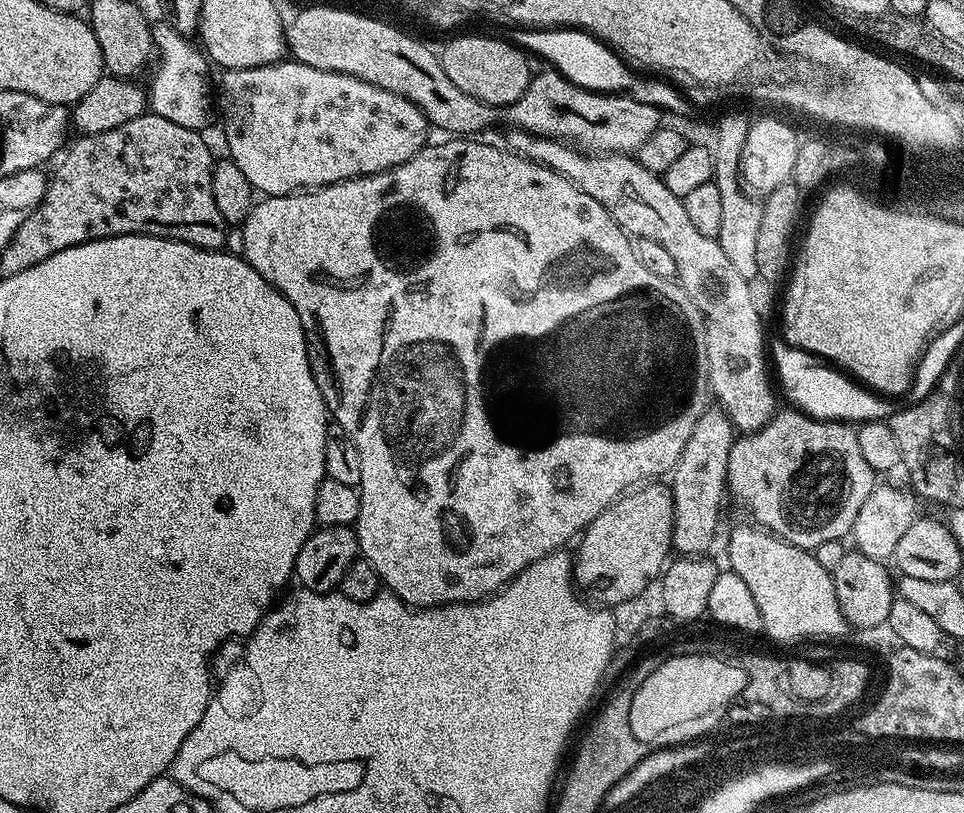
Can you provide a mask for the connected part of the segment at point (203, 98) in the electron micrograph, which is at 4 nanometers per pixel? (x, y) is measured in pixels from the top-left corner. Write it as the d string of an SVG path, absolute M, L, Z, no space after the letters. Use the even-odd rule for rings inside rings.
M165 19L151 25L153 47L160 54L158 68L154 74L152 90L148 92L148 102L151 111L170 122L177 123L186 129L199 132L216 122L216 106L214 90L210 88L209 61L205 53L187 36L174 30L172 24ZM193 42L193 44L192 44Z

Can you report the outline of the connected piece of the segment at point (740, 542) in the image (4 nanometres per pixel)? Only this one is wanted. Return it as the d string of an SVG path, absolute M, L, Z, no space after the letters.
M750 522L747 523L738 525L730 534L728 540L729 567L749 587L750 594L753 595L754 602L758 605L761 631L784 644L799 641L800 636L812 640L843 639L846 636L844 634L849 632L850 625L838 604L831 571L824 568L809 549L794 547L779 537L773 536L767 529Z

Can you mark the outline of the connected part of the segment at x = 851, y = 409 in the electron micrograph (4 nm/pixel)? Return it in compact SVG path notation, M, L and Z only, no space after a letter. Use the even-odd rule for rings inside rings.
M776 338L770 344L770 360L779 391L789 400L793 409L802 411L816 420L839 420L841 422L887 421L894 411L893 401L877 394L873 389L857 382L839 367L821 362L811 352L792 348L783 339Z

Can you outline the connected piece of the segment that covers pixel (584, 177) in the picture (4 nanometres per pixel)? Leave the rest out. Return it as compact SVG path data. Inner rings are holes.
M512 130L509 133L506 141L508 151L562 174L562 178L574 182L574 186L578 186L582 194L590 194L594 202L598 202L606 209L614 218L614 222L618 222L618 226L623 228L629 237L650 238L676 259L675 279L684 289L685 297L692 301L692 307L702 317L702 353L708 359L708 386L715 403L730 418L732 427L737 433L757 432L759 428L766 426L766 422L776 414L778 405L776 405L777 393L770 379L770 364L766 359L764 328L760 325L760 316L756 313L756 304L752 301L751 290L748 289L751 288L749 281L744 280L742 274L734 270L734 266L730 266L720 241L714 236L701 234L690 223L683 199L670 194L663 179L657 173L646 170L646 166L642 166L635 155L618 152L593 154L563 140L551 140L548 136L536 136L532 132L519 130Z

